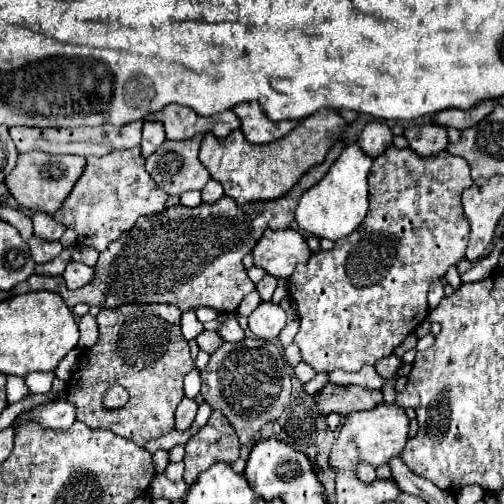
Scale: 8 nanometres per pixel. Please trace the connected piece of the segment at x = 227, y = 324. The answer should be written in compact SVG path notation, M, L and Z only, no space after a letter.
M229 312L225 314L225 322L219 326L219 336L227 342L239 342L245 334L243 334L243 328L239 326L237 322L237 314Z

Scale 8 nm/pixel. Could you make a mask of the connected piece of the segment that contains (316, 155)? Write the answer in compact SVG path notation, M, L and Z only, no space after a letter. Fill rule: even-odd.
M329 110L301 120L293 128L293 132L289 132L281 140L261 146L249 144L241 130L233 130L223 140L213 134L205 134L199 158L209 170L211 178L221 182L225 194L233 198L239 206L255 200L277 200L285 196L309 168L325 160L327 152L333 148L333 144L345 130L347 122L335 110Z

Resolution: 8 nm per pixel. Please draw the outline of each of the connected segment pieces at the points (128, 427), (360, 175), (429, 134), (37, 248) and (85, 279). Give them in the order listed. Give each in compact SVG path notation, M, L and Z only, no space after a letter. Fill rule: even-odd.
M127 304L115 310L101 310L97 316L97 324L97 344L83 350L79 368L67 382L69 400L77 404L77 420L83 420L89 428L109 428L117 432L117 436L133 440L137 446L173 432L175 408L183 398L183 376L195 368L195 362L189 354L189 342L181 334L181 310L169 304ZM113 384L119 384L129 392L127 406L117 410L103 406L103 396Z
M349 144L333 162L325 178L301 196L299 206L295 210L297 224L305 232L317 238L327 238L331 242L347 238L363 222L369 208L367 176L371 172L371 164L373 164L371 156L365 156L365 152L361 152L357 144Z
M425 124L425 126L411 126L403 134L409 140L409 146L421 154L421 156L433 156L437 152L447 150L449 136L447 128L437 124Z
M33 236L29 240L29 250L31 250L31 256L37 264L45 264L45 262L57 258L63 252L63 246L59 240L49 242L49 240L41 240L41 238Z
M73 262L73 264L67 264L63 278L65 278L65 284L69 290L77 290L77 288L83 288L85 284L89 284L89 280L93 280L93 268Z

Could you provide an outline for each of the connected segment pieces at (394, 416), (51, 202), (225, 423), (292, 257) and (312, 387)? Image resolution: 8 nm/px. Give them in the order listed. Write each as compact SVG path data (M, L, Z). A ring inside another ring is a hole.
M381 402L371 410L353 412L343 420L343 424L339 428L335 450L331 450L331 466L335 470L341 470L341 468L355 470L359 460L369 462L375 468L381 464L387 464L393 456L399 456L401 450L405 448L407 430L409 430L409 418L405 414L405 408L401 408L397 404Z
M27 152L21 154L17 160L17 166L13 172L5 178L5 184L13 198L19 202L23 208L31 208L35 212L47 212L53 214L69 192L73 190L73 184L81 178L81 172L85 170L85 158L81 156L53 156L53 154L43 154L43 152Z
M213 410L209 422L185 444L185 474L183 480L191 486L201 472L215 462L233 464L239 458L239 440L233 426L221 412Z
M267 228L257 246L253 248L255 266L277 278L289 278L293 274L293 268L309 260L309 256L311 250L307 246L307 240L293 228Z
M317 374L313 380L309 380L309 382L305 384L305 392L311 394L311 396L315 396L317 392L321 392L321 388L323 388L327 382L329 382L329 376L327 376L327 374Z

